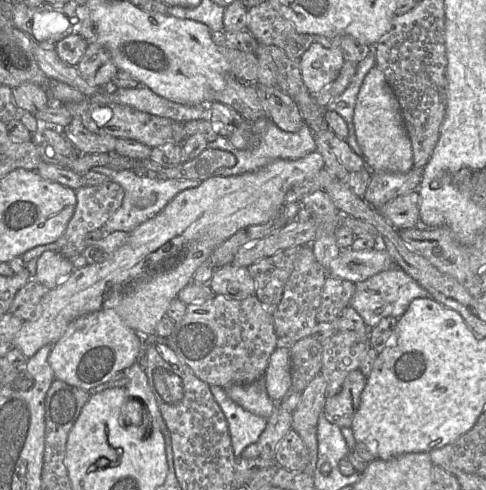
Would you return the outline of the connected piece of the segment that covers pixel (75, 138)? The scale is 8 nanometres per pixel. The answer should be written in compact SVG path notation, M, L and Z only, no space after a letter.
M74 117L65 128L60 128L66 139L80 152L85 154L113 153L116 139L111 136L97 135L79 125L80 117Z

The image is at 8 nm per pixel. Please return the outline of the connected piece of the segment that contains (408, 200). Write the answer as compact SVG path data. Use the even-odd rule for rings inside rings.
M418 190L400 195L378 209L378 211L395 227L403 230L418 226L420 212L420 195Z

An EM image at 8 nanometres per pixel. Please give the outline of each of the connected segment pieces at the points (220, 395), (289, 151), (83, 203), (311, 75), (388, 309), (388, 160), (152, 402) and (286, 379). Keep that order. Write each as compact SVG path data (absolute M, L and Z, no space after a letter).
M210 385L210 391L214 396L215 401L217 402L222 412L224 413L225 418L227 420L234 455L235 457L240 457L243 450L247 446L258 442L262 432L266 427L267 419L265 419L264 417L255 415L245 410L244 408L242 408L240 405L236 404L234 401L232 401L228 397L225 389L226 388L223 388L220 386Z
M268 117L256 120L251 125L252 143L246 149L237 149L231 145L228 137L220 135L214 142L209 142L208 146L216 149L226 150L236 157L236 164L233 167L222 167L215 171L217 176L233 176L254 172L265 167L277 159L294 160L299 159L316 150L316 141L313 132L305 123L299 131L293 133L280 129Z
M112 181L94 186L81 186L75 192L77 202L73 216L68 222L64 233L56 241L57 252L71 261L84 251L87 234L103 227L110 216L121 206L124 198L122 186Z
M313 41L299 59L302 79L311 95L327 88L339 75L345 60L341 48L327 49Z
M394 265L362 282L357 282L349 306L361 315L365 324L371 329L384 317L391 316L398 319L405 313L412 300L425 297L430 297L429 293L402 268Z
M375 65L366 74L360 87L353 124L362 157L372 172L407 173L413 168L413 152L399 102L383 71Z
M135 362L129 368L124 370L128 383L125 386L130 398L129 402L137 402L135 399L141 399L145 402L148 412L152 418L158 422L163 421L160 409L155 397L149 387L148 378L142 366Z
M276 347L270 356L265 370L264 380L269 397L275 403L280 403L287 391L291 388L290 349Z

